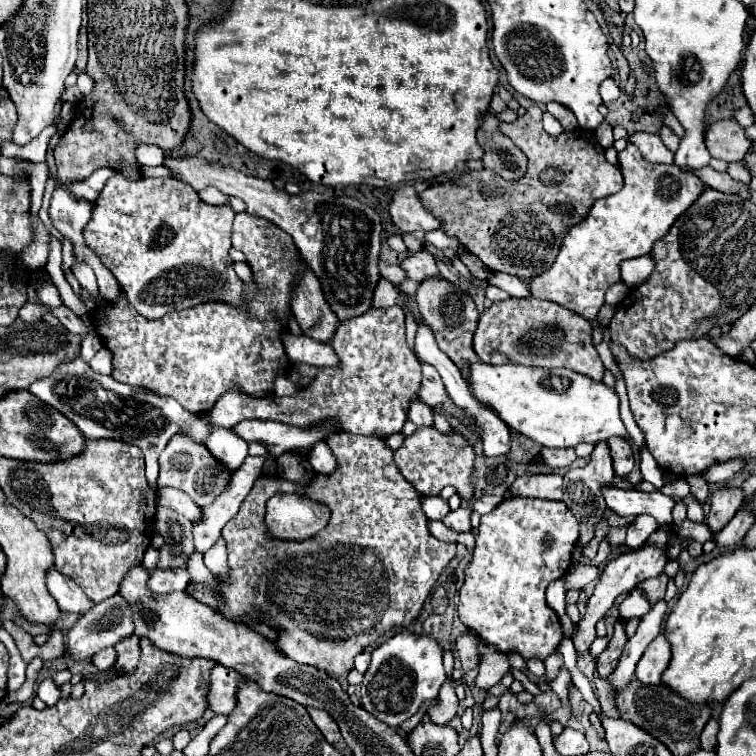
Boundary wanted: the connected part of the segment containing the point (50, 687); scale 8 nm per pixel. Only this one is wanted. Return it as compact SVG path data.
M44 679L44 681L40 683L36 695L38 695L42 701L46 701L46 705L48 705L48 703L60 699L60 689L56 687L56 683L54 683L52 679Z

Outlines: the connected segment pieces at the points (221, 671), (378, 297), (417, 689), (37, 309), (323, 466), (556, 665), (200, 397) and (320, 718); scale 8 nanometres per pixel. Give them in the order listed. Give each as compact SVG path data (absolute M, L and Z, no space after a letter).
M214 665L210 673L210 687L208 687L208 709L216 715L228 715L236 705L236 685L240 681L240 673L234 669Z
M378 281L376 291L374 291L374 307L392 307L398 303L398 289L390 281Z
M402 631L372 651L372 665L360 685L360 701L378 721L390 727L400 727L418 711L422 701L438 695L444 681L446 671L442 667L442 647L436 639L432 635Z
M26 303L20 313L18 313L18 319L26 321L26 323L32 323L32 321L40 321L42 313L46 313L46 305L34 305L34 303Z
M320 441L312 447L308 461L316 469L316 473L322 473L322 475L332 475L338 469L338 461L336 461L334 453L330 451L328 443L324 443L324 441Z
M556 651L546 659L546 681L552 681L558 675L560 667L562 667L562 653Z
M238 213L234 219L232 247L240 249L246 255L248 265L256 279L256 287L244 285L248 309L238 309L228 303L210 301L196 305L192 309L168 313L160 319L146 319L140 313L136 313L136 309L132 309L132 305L126 301L124 295L120 295L114 303L106 303L108 323L100 321L102 311L94 313L96 327L104 339L104 345L114 355L112 377L116 381L128 383L132 387L142 387L166 397L174 397L176 401L180 401L180 405L184 405L184 409L196 415L210 411L216 399L232 389L238 389L252 397L272 395L274 379L278 375L288 375L290 371L290 361L280 341L280 325L286 325L286 317L290 315L292 277L300 267L300 255L292 239L282 229L278 229L270 221L252 217L248 213Z
M308 709L308 713L310 713L312 721L314 721L316 727L322 731L322 735L326 737L326 741L328 741L330 745L336 745L336 743L342 739L336 721L334 721L326 711L322 711L322 709Z

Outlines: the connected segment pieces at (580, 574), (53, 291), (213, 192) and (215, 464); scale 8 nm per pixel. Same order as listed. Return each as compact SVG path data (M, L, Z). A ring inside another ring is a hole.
M578 565L578 567L572 567L572 571L568 573L568 589L572 587L578 587L582 589L588 581L596 579L598 577L598 569L592 567L592 565Z
M54 283L42 285L42 287L38 289L38 297L40 297L45 304L57 304L57 307L63 304L58 289L56 289Z
M212 187L198 191L198 197L200 197L204 203L208 203L208 205L224 205L224 203L228 203L228 199L230 199L228 195L224 195L224 193L220 193L218 189L212 189Z
M184 435L172 437L158 461L160 461L158 485L176 487L176 489L184 491L186 495L192 497L192 501L198 507L208 507L210 503L214 503L214 499L226 491L226 487L230 485L230 479L232 479L232 473L224 473L224 465L220 465L220 461L216 461L216 457L212 457L212 453L208 453L206 445L196 445L196 441L192 441L190 437L184 437Z

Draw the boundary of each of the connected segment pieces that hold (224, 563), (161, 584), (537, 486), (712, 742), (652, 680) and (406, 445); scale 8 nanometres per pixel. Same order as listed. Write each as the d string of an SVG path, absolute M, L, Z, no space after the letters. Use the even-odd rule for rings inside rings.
M220 539L206 555L204 565L218 577L228 577L228 559L226 559L226 545L224 539Z
M156 569L148 577L148 591L154 595L164 595L164 593L174 593L174 591L186 591L190 583L190 575L184 569L176 571L162 571Z
M548 473L548 475L518 477L510 489L514 495L559 501L562 499L562 475Z
M710 719L700 735L700 747L714 749L716 747L716 733L718 733L718 719Z
M658 635L646 649L646 653L642 655L638 667L636 667L636 677L642 683L650 683L650 685L658 685L662 681L662 671L666 669L666 665L670 665L670 657L672 655L672 647L668 645L668 639L664 635Z
M434 425L418 427L410 437L404 439L402 447L394 453L394 459L396 459L400 473L420 493L426 493L432 497L432 495L438 495L442 491L442 487L452 485L464 501L474 499L474 459L476 459L476 453L474 453L474 447L468 443L468 439L462 433L452 429L446 435L446 433L440 433Z

